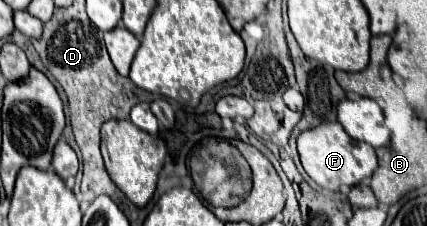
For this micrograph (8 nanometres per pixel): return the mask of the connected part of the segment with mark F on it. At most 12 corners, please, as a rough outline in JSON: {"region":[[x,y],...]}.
{"region":[[342,124],[298,136],[300,162],[322,188],[338,192],[370,176],[370,144]]}

